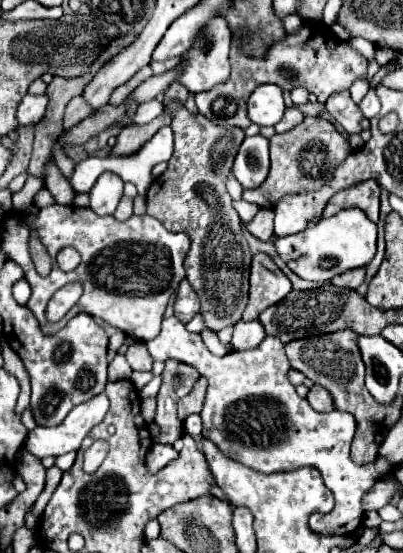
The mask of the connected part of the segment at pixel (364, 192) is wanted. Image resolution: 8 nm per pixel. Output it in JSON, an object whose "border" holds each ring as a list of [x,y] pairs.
{"border":[[[366,180],[334,194],[324,208],[322,218],[330,218],[344,208],[360,208],[372,222],[378,222],[378,206],[380,206],[380,186],[376,180]]]}

